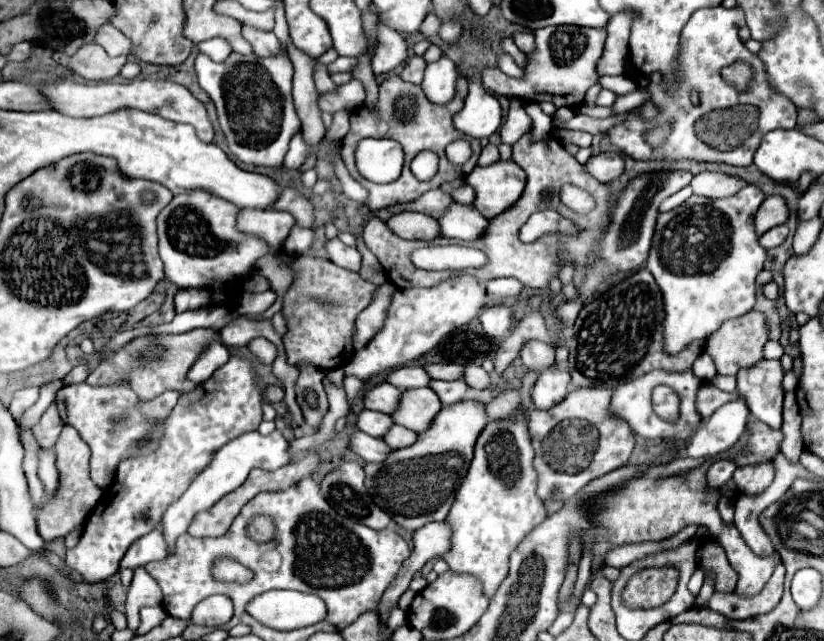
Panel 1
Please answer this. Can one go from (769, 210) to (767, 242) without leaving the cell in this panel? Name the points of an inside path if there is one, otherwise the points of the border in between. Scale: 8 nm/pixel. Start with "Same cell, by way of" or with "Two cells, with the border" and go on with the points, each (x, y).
Two cells, with the border (760, 235), (763, 235), (765, 232), (767, 232), (767, 230), (770, 230), (771, 228), (780, 226), (781, 224), (786, 224)

